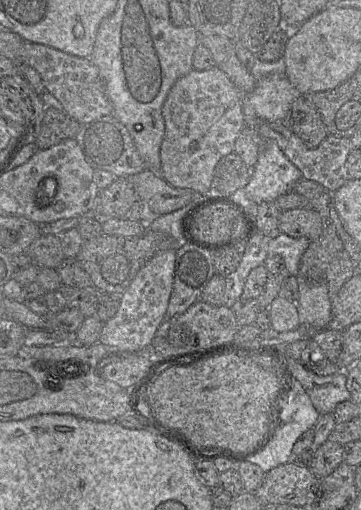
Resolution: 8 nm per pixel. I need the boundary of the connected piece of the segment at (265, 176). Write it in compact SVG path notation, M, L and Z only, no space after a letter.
M262 140L257 163L251 169L249 182L244 187L245 202L258 205L275 201L279 196L292 192L294 185L302 178L301 171L287 158L275 140Z

